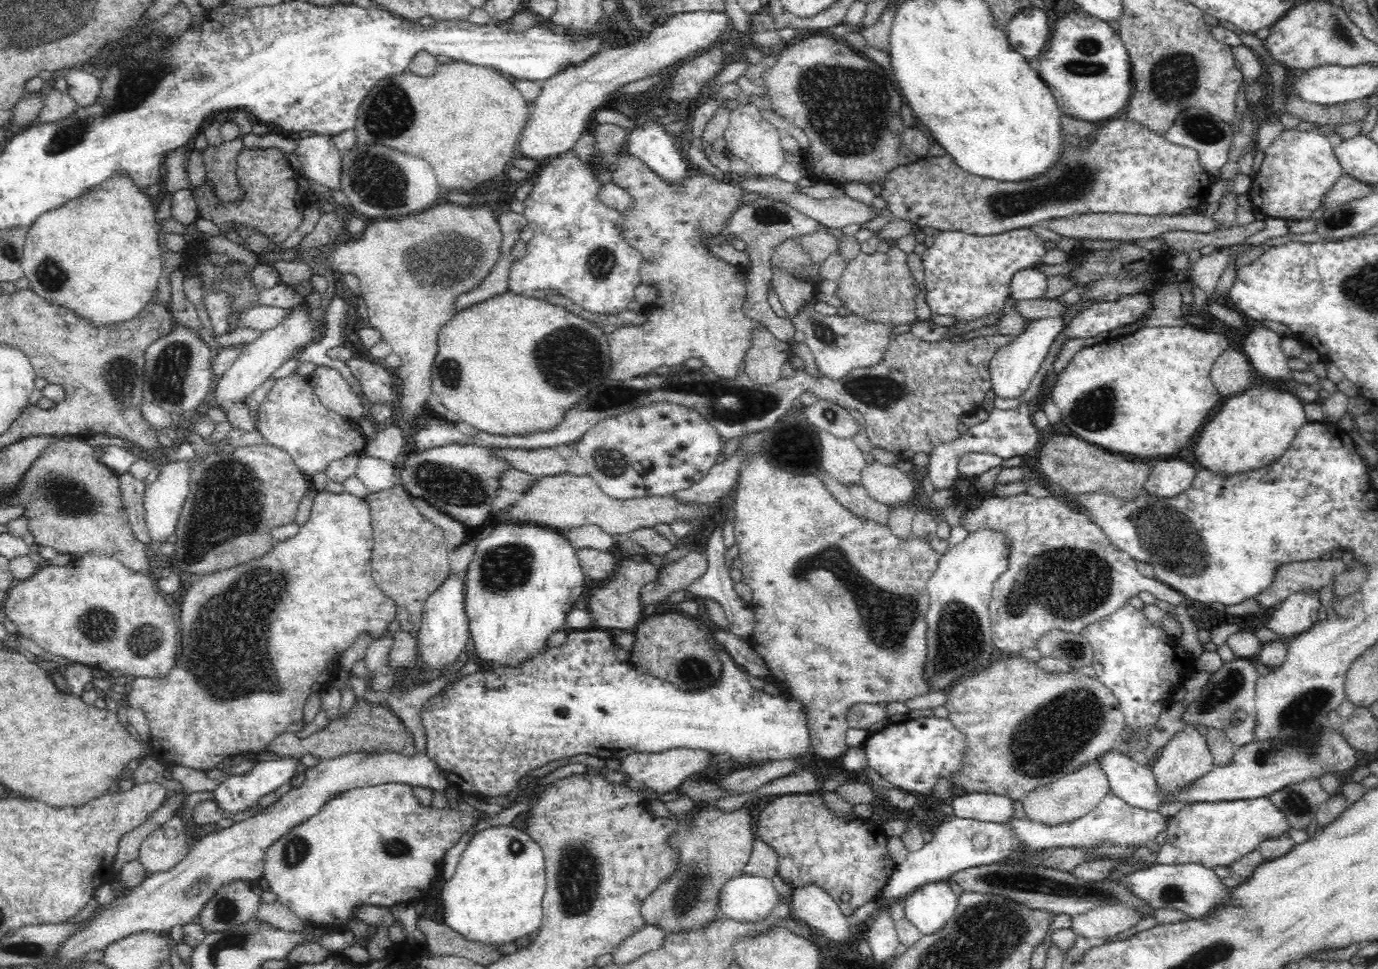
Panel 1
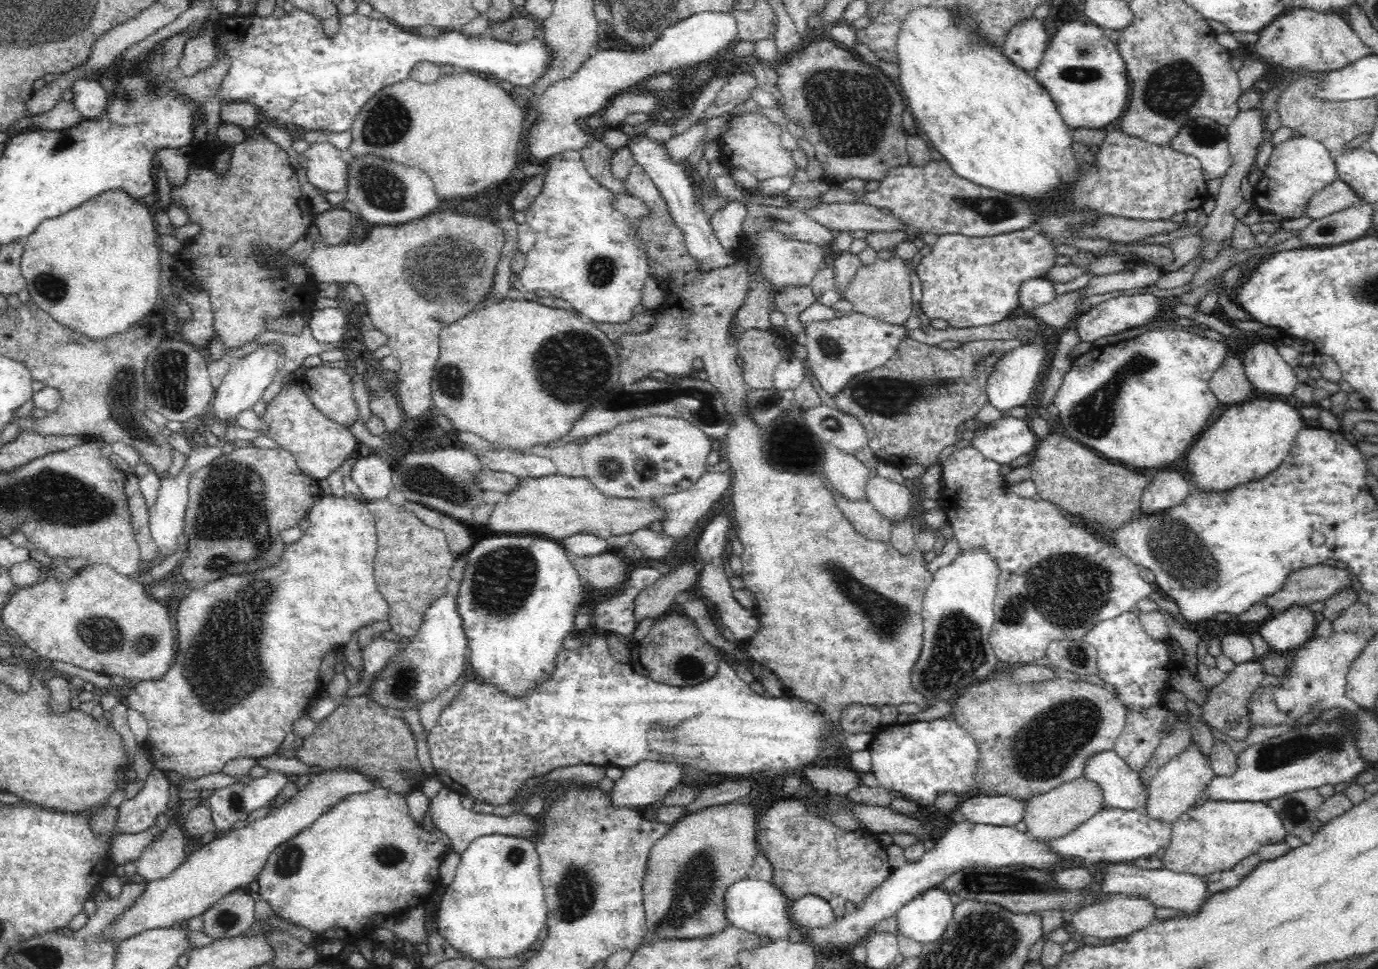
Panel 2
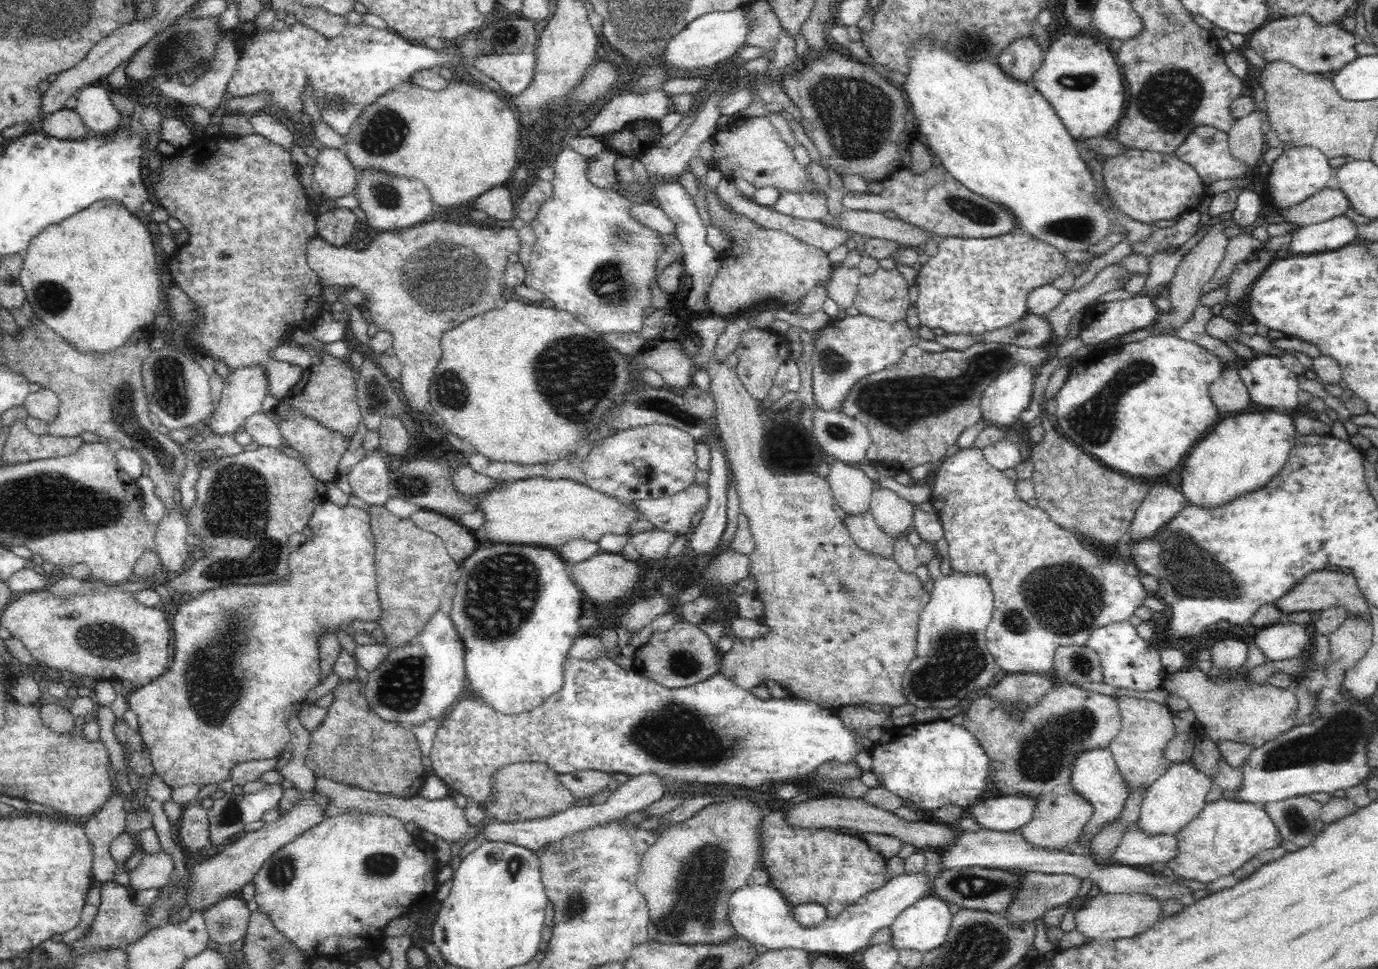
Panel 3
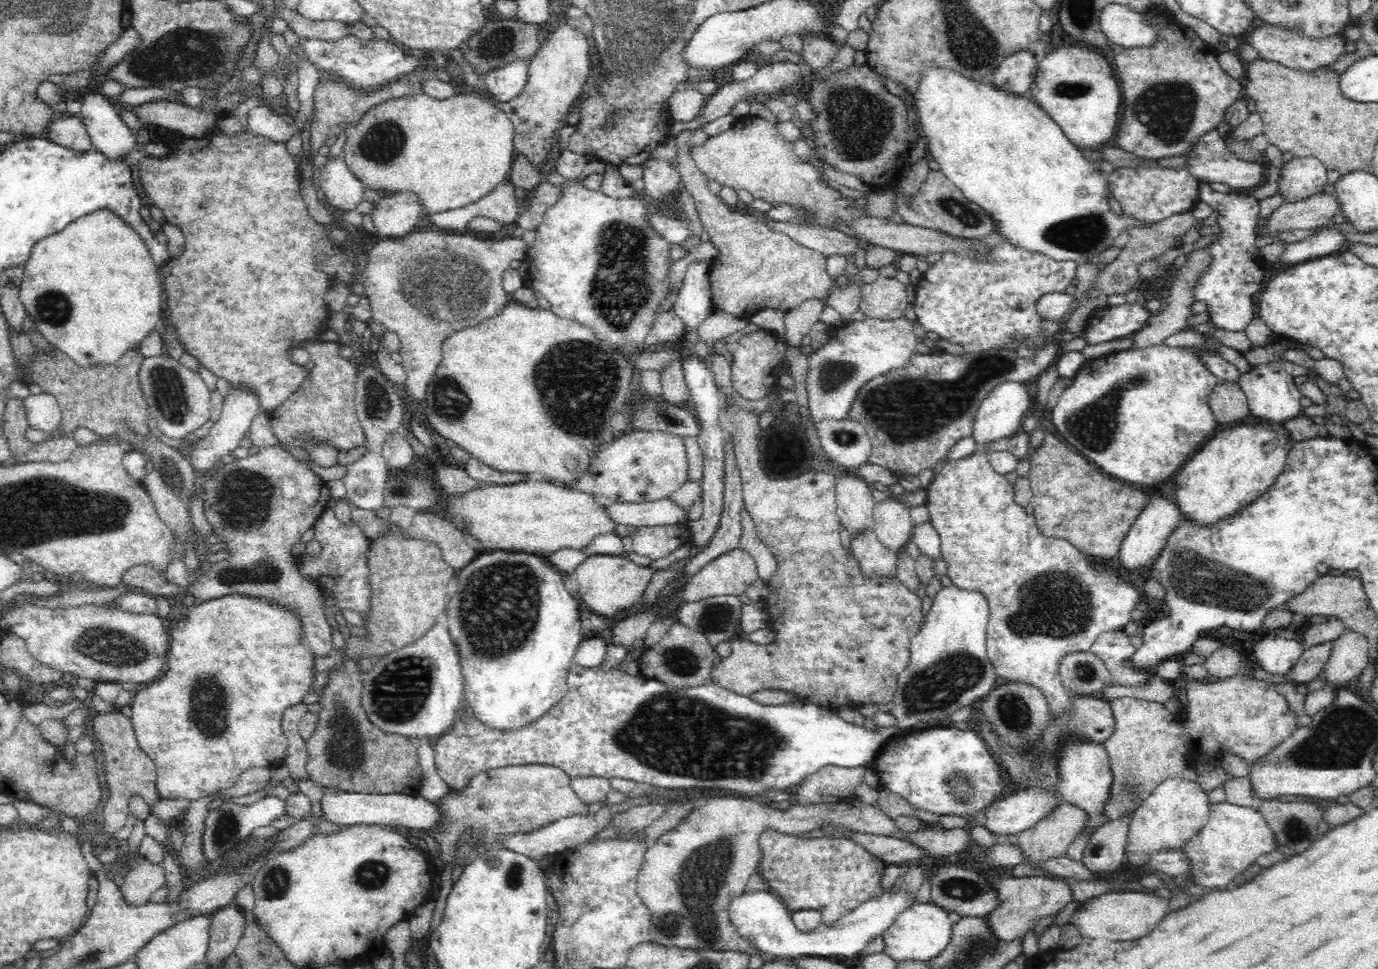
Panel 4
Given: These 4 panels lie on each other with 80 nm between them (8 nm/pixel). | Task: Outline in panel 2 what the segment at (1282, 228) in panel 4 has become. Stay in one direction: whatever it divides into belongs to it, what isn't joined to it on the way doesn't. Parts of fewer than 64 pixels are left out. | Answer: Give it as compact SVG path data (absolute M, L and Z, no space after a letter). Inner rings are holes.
M1335 179L1328 186L1324 187L1310 200L1306 214L1309 218L1319 219L1327 214L1339 211L1340 209L1362 203L1362 197L1350 184L1344 180Z

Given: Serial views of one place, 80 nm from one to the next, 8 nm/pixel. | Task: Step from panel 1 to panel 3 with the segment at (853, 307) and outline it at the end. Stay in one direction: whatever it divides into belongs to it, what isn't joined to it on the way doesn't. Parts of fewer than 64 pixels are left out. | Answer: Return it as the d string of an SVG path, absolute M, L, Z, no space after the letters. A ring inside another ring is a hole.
M879 267L874 274L861 274L857 291L853 296L854 307L860 314L876 318L877 320L894 324L905 321L910 308L909 285L906 278L896 270L896 267Z

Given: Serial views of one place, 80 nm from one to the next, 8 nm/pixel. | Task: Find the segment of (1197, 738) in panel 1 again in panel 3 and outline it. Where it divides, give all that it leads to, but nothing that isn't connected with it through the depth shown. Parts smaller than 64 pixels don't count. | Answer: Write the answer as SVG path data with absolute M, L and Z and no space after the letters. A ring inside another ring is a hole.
M1191 759L1170 763L1146 791L1138 821L1146 833L1174 835L1207 803L1206 796L1214 786L1210 776L1202 774Z

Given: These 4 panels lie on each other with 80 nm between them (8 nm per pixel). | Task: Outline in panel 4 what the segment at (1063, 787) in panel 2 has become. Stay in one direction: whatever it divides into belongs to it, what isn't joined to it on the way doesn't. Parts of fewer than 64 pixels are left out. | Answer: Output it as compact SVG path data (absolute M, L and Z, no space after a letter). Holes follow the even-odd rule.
M1060 797L1057 800L1058 802L1054 803L1041 819L1038 819L1031 827L1016 834L1018 845L1024 849L1026 857L1032 861L1045 861L1050 857L1066 853L1068 847L1089 820L1088 813L1084 808Z

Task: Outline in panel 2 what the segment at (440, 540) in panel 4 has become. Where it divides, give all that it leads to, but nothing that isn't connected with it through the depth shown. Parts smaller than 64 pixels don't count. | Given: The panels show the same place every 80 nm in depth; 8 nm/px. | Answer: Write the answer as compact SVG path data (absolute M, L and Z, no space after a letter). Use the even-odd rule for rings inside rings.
M409 501L406 507L412 509L424 524L431 526L431 528L438 528L445 533L447 546L454 558L465 556L475 543L470 536L468 526L452 517L438 512L428 507L428 505L420 504L418 501Z

